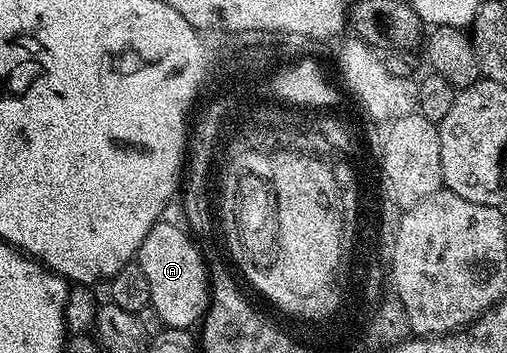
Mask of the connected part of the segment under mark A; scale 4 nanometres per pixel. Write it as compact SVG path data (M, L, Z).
M161 219L154 227L150 227L146 239L142 239L138 264L146 274L146 280L150 282L151 306L158 313L162 325L170 329L191 330L208 311L210 269L207 264L204 266L204 257L200 254L199 247L188 238L189 230L184 227L179 229L174 222L168 220Z

